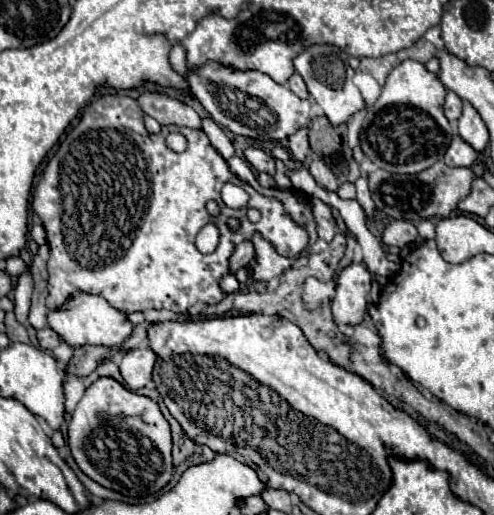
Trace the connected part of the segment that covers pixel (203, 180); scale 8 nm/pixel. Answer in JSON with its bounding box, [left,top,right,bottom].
[33,93,307,313]

